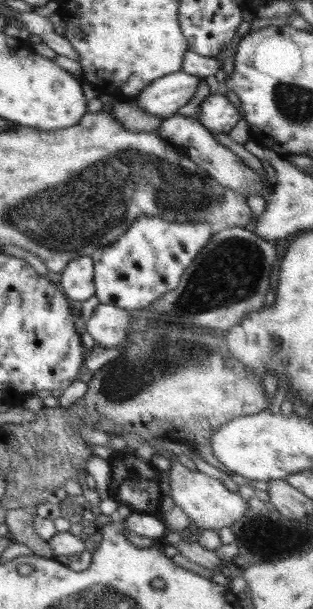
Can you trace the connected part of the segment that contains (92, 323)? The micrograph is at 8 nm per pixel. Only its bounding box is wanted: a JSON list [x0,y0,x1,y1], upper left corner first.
[86,304,132,348]

